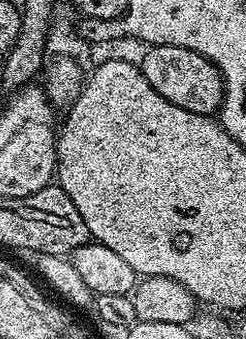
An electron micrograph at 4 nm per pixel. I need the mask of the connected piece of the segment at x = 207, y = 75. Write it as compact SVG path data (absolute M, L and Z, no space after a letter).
M149 46L146 54L139 58L139 65L147 84L163 96L171 104L179 104L179 108L187 108L187 112L216 115L221 109L221 101L225 95L225 85L220 72L207 56L199 56L199 52L191 52L191 48L178 46Z

